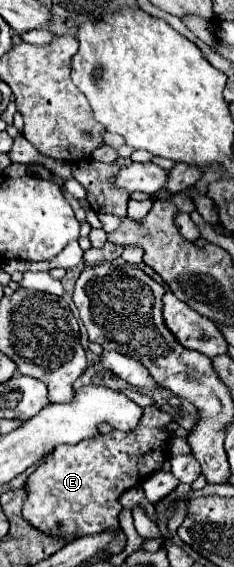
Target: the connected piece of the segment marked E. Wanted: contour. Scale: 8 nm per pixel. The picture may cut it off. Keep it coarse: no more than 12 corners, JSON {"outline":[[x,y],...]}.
{"outline":[[146,407],[134,431],[60,445],[26,481],[52,535],[118,529],[120,495],[168,459]]}

